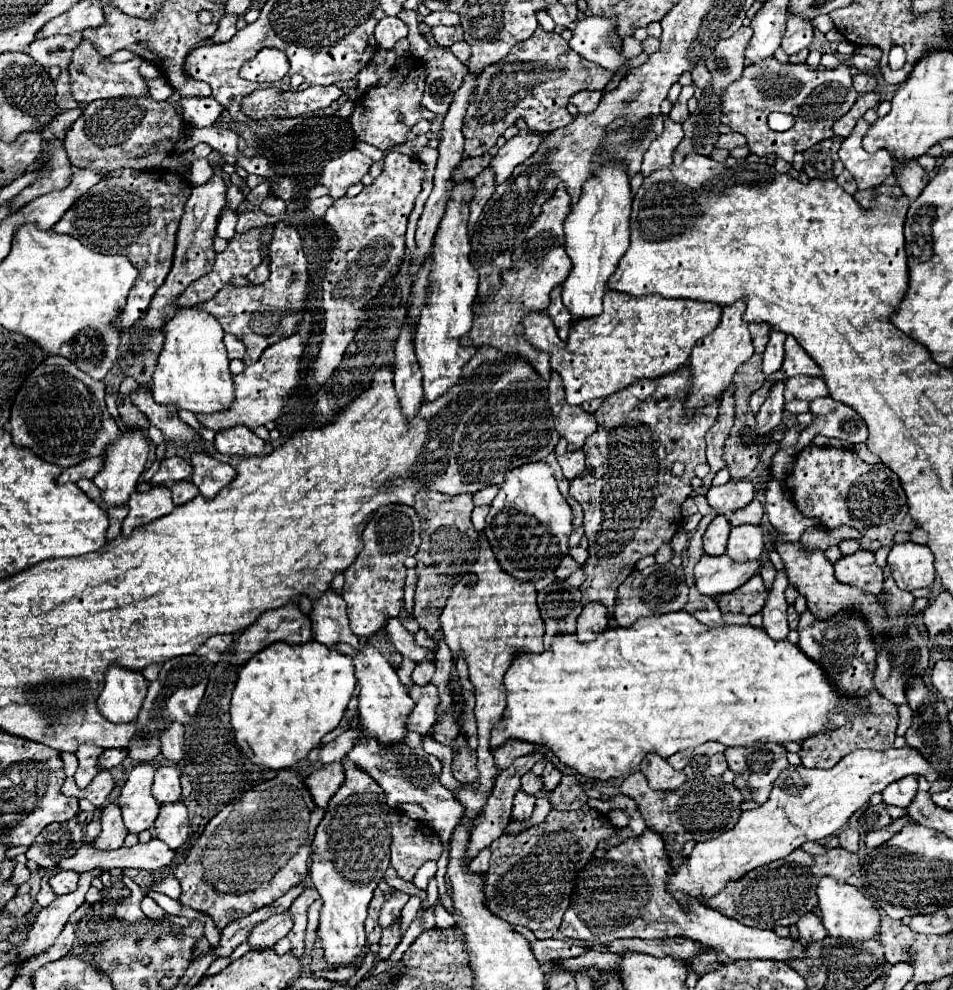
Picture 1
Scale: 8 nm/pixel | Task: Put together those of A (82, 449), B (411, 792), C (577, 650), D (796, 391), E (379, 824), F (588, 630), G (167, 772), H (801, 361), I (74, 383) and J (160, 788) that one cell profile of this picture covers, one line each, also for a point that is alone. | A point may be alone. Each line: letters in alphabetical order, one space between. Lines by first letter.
A I
B
C
D
E
F
G J
H

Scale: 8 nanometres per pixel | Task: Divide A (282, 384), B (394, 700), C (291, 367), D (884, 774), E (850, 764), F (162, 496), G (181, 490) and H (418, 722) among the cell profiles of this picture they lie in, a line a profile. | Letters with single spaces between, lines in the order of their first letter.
A C
B
D E
F
G
H

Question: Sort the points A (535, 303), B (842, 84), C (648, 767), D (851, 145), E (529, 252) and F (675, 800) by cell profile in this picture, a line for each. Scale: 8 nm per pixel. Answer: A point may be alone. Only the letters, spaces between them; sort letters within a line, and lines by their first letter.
A E
B
C
D
F

